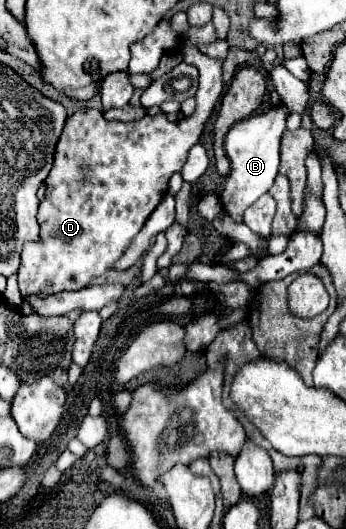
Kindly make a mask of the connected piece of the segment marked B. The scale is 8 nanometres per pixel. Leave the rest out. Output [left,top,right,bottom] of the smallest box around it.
[220,106,288,224]

